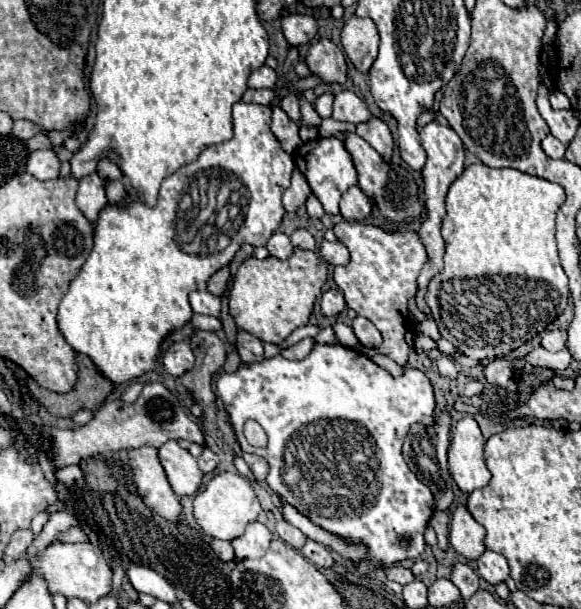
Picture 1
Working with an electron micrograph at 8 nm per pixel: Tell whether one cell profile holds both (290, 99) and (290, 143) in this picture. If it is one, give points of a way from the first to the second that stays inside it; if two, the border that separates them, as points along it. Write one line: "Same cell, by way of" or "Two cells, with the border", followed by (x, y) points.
Two cells, with the border (280, 105), (281, 108), (285, 110), (286, 115), (289, 116), (291, 120), (299, 122)

